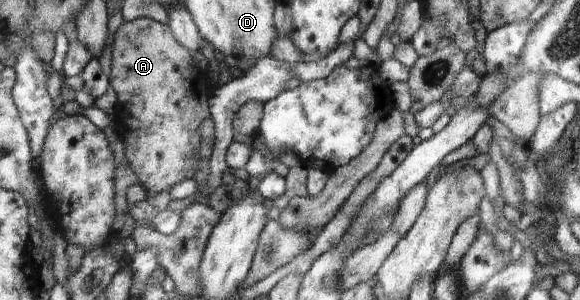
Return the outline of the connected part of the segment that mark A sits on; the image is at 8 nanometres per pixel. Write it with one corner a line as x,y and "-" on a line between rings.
137,18
125,21
112,39
113,56
111,59
111,73
108,78
110,85
117,93
116,106
123,109
129,117
125,117
125,125
137,123
139,127
125,127
121,137
125,143
125,158
135,172
135,177
141,181
141,186
146,190
151,189
156,193
170,191
175,183
181,183
187,177
191,159
199,149
199,125
201,121
209,118
210,105
207,85
199,91
199,101
193,95
193,81
195,73
191,67
193,55
186,47
181,47
175,41
174,33
168,24
159,23
149,18

